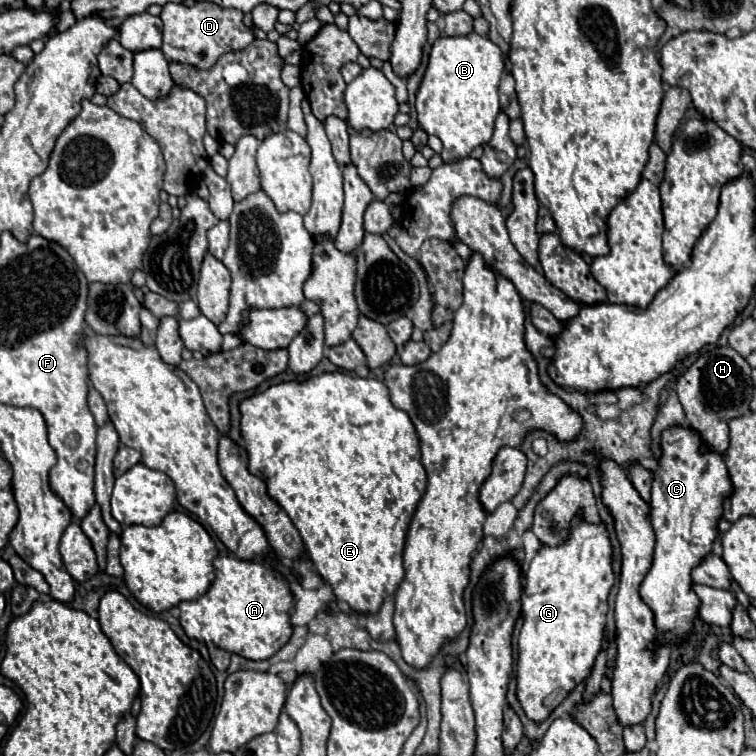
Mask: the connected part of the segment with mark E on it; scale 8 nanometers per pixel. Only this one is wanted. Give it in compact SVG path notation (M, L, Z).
M332 371L332 373L322 373L304 381L284 381L270 385L262 393L254 393L246 399L240 401L240 431L246 441L246 453L248 453L248 471L262 477L266 483L268 495L288 513L292 523L302 535L302 541L306 545L306 551L316 565L318 573L322 579L332 587L336 601L346 601L354 611L358 613L374 613L382 605L382 599L386 595L394 595L398 585L404 579L404 567L402 567L402 549L404 549L404 533L408 531L410 519L416 511L418 501L422 499L426 491L426 471L420 463L420 445L418 445L418 435L416 429L410 421L410 417L396 409L390 403L390 393L388 387L378 381L378 379L362 379L356 375L348 375L342 371Z

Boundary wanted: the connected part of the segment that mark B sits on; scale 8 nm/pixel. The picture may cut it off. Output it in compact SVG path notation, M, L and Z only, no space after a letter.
M468 33L462 37L438 37L432 45L428 67L416 95L418 123L428 135L440 137L446 163L464 159L474 147L486 145L494 133L494 119L500 111L498 85L504 61L502 51L488 37Z

